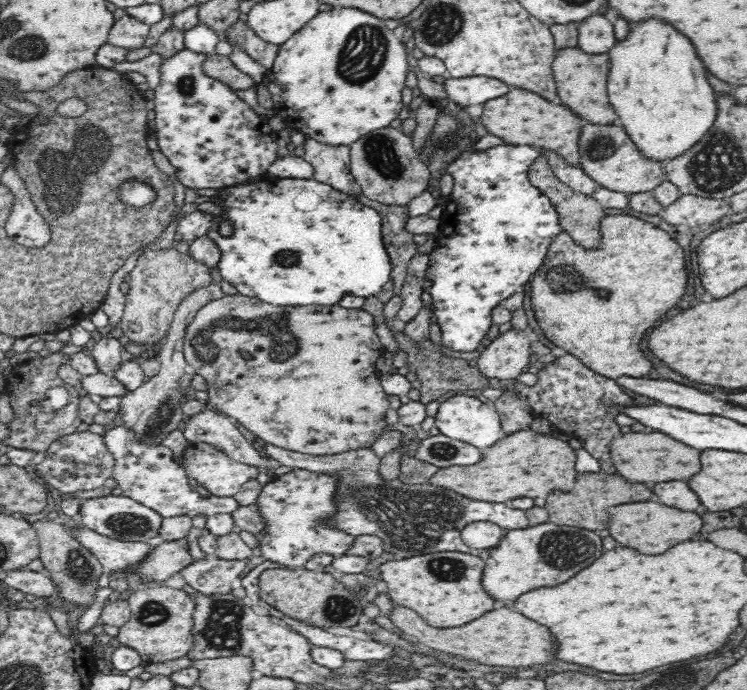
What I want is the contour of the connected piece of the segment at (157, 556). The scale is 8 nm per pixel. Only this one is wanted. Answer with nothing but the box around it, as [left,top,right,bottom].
[123,539,190,587]

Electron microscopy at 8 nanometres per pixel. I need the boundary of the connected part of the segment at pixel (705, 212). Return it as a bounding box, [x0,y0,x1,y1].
[660,194,730,228]

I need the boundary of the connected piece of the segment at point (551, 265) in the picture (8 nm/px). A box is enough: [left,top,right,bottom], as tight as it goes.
[530,213,688,379]

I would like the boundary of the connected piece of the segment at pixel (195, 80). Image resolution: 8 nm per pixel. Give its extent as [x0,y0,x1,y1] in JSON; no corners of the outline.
[155,48,278,189]

